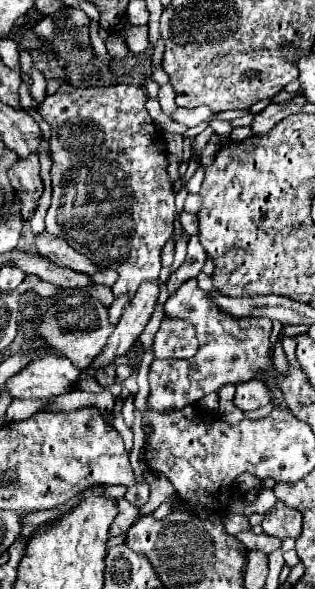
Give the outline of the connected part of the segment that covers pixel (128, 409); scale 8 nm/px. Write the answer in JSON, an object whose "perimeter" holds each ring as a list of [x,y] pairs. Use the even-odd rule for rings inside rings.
{"perimeter":[[[130,394],[128,398],[124,401],[123,406],[122,406],[122,415],[124,418],[125,424],[132,429],[133,424],[134,424],[134,397],[135,394]]]}

